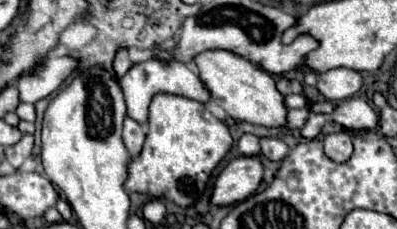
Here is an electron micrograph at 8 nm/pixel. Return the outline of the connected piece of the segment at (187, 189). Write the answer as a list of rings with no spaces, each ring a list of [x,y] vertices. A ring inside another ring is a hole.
[[[157,93],[151,101],[151,107],[149,107],[149,131],[145,135],[143,149],[127,165],[129,179],[125,181],[125,189],[129,193],[133,193],[133,191],[135,193],[145,193],[145,195],[151,195],[151,197],[157,197],[157,199],[167,197],[181,207],[189,207],[205,191],[205,185],[207,185],[207,179],[209,179],[211,171],[225,157],[231,143],[233,143],[233,139],[231,139],[231,133],[225,127],[225,123],[219,121],[217,117],[213,117],[203,103],[181,97],[181,95]]]

